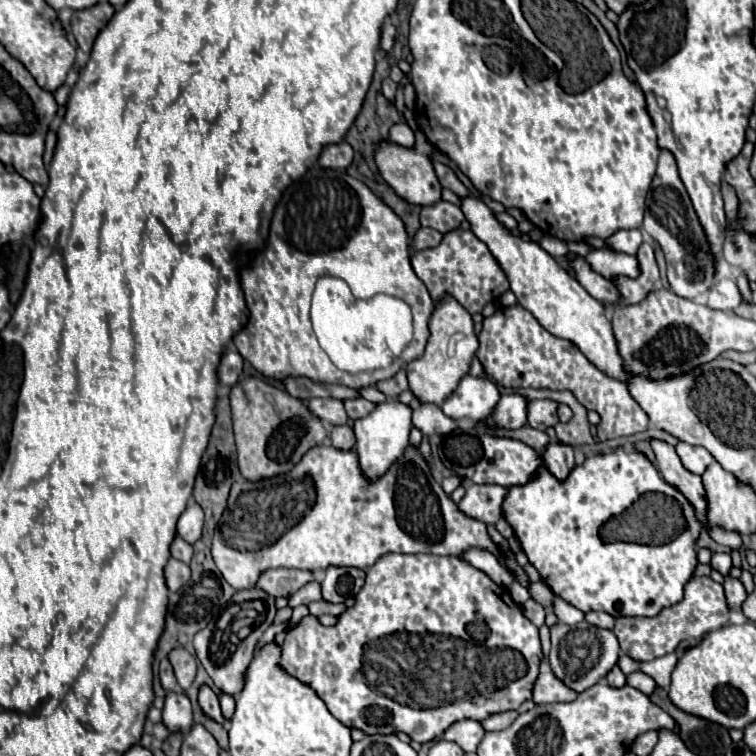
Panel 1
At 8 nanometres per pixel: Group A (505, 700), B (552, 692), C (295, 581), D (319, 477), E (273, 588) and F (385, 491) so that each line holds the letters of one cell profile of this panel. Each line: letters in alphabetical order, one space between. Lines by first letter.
A
B
C E
D F

